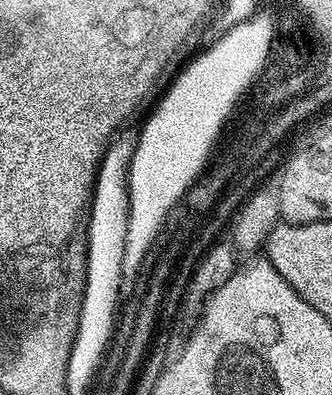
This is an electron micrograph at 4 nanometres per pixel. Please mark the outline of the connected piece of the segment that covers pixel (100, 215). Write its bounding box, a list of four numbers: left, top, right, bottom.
[68,128,134,375]

